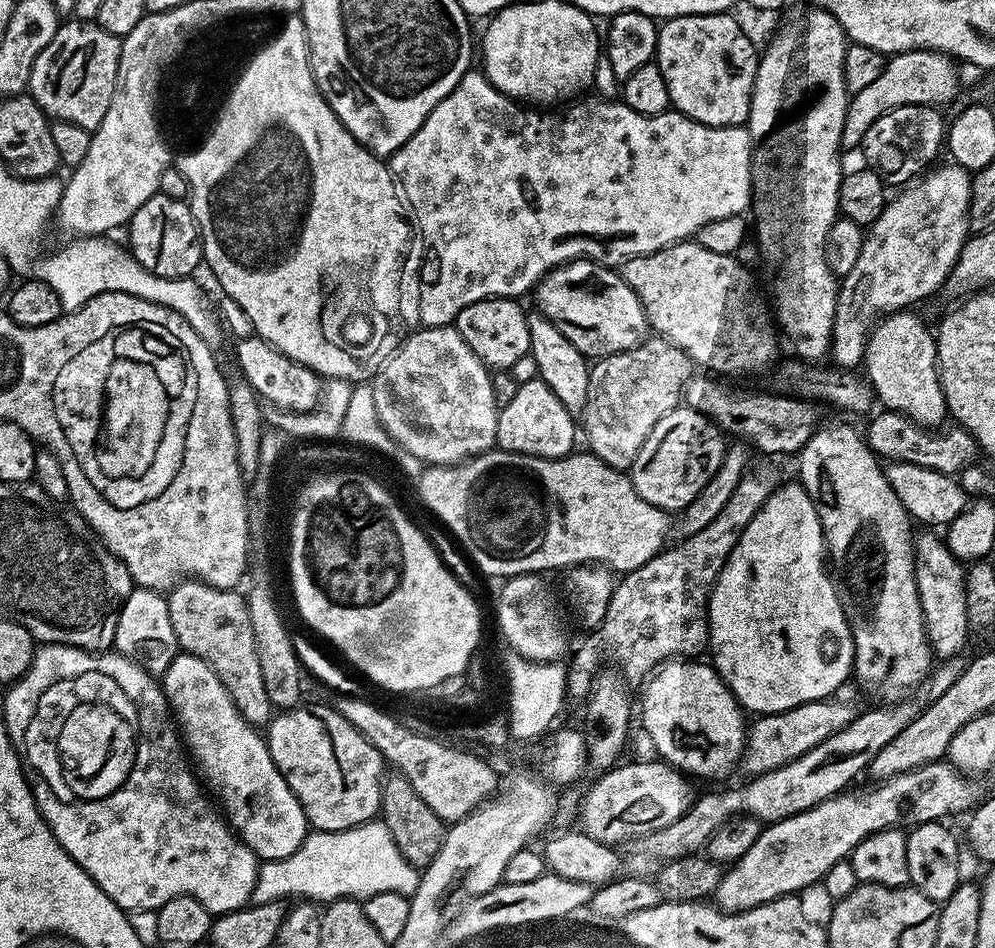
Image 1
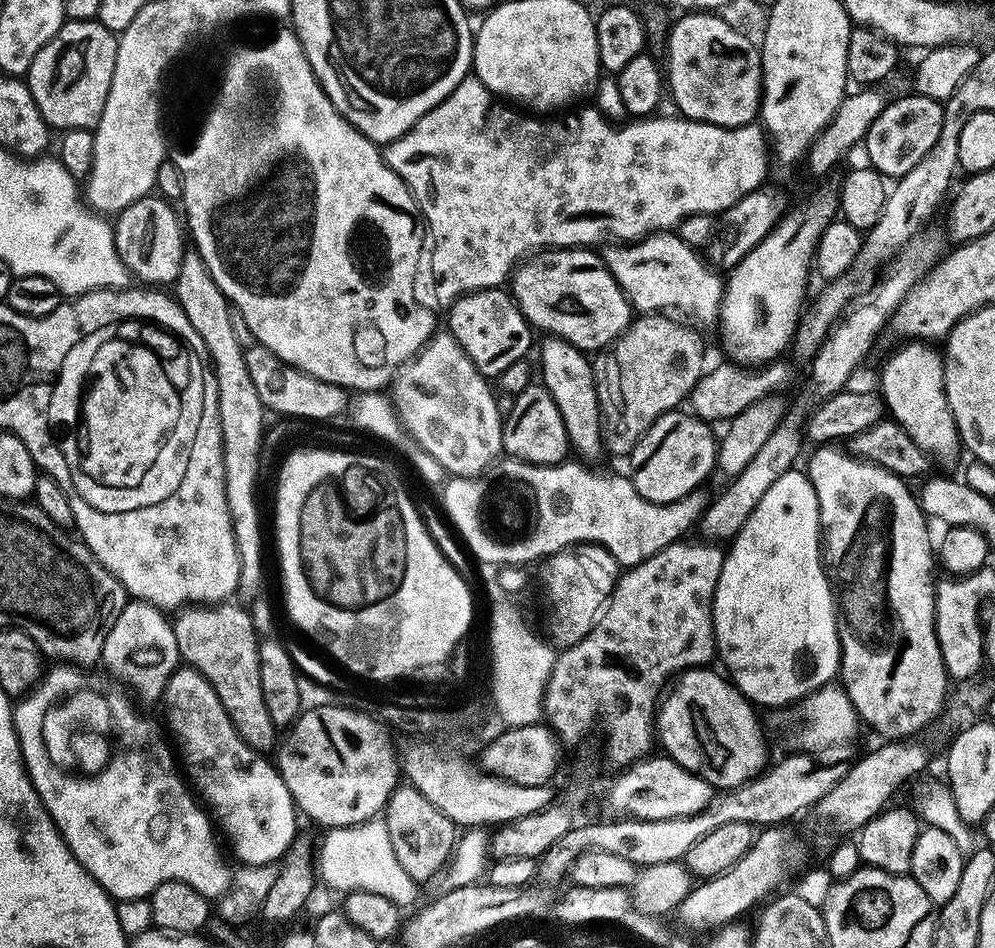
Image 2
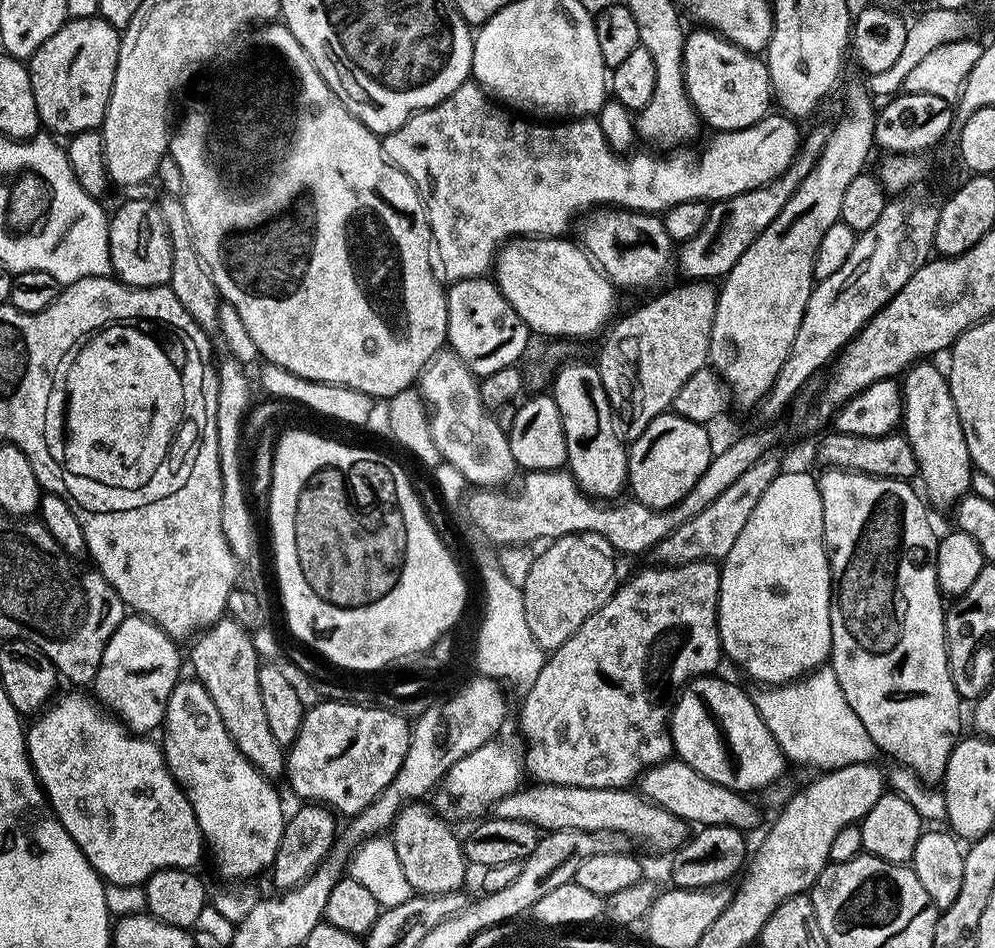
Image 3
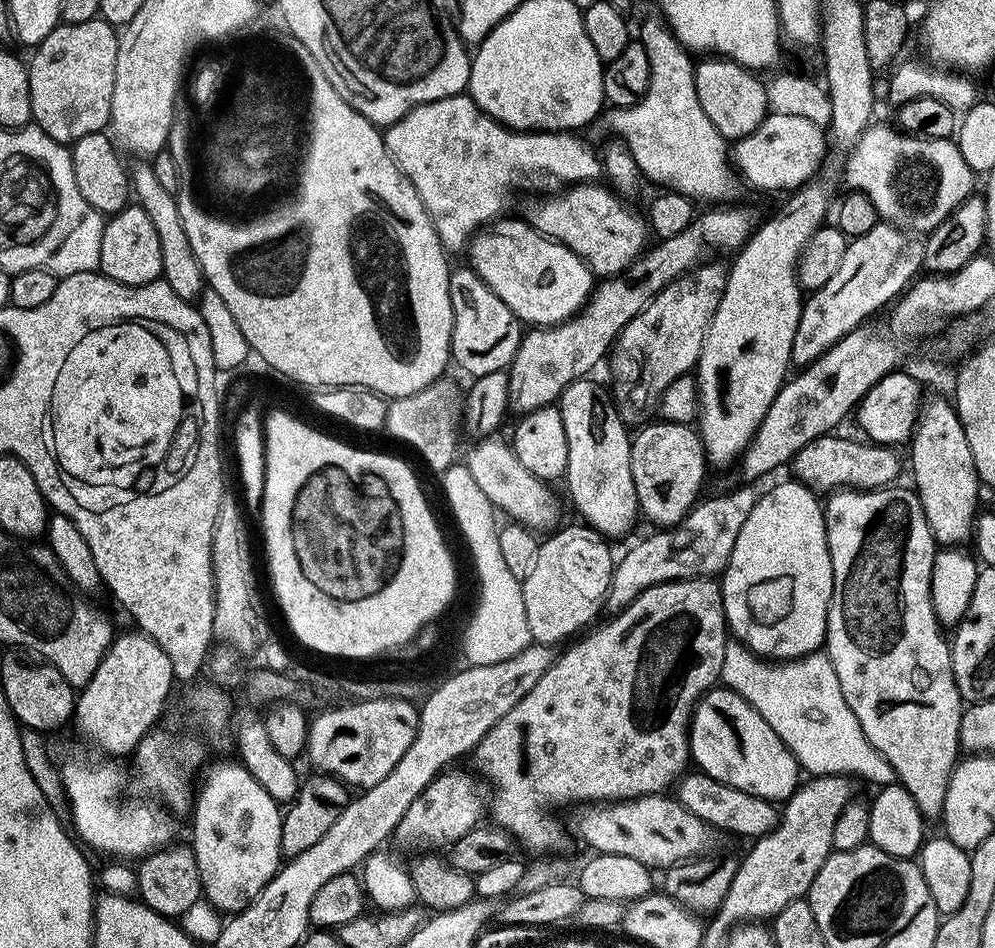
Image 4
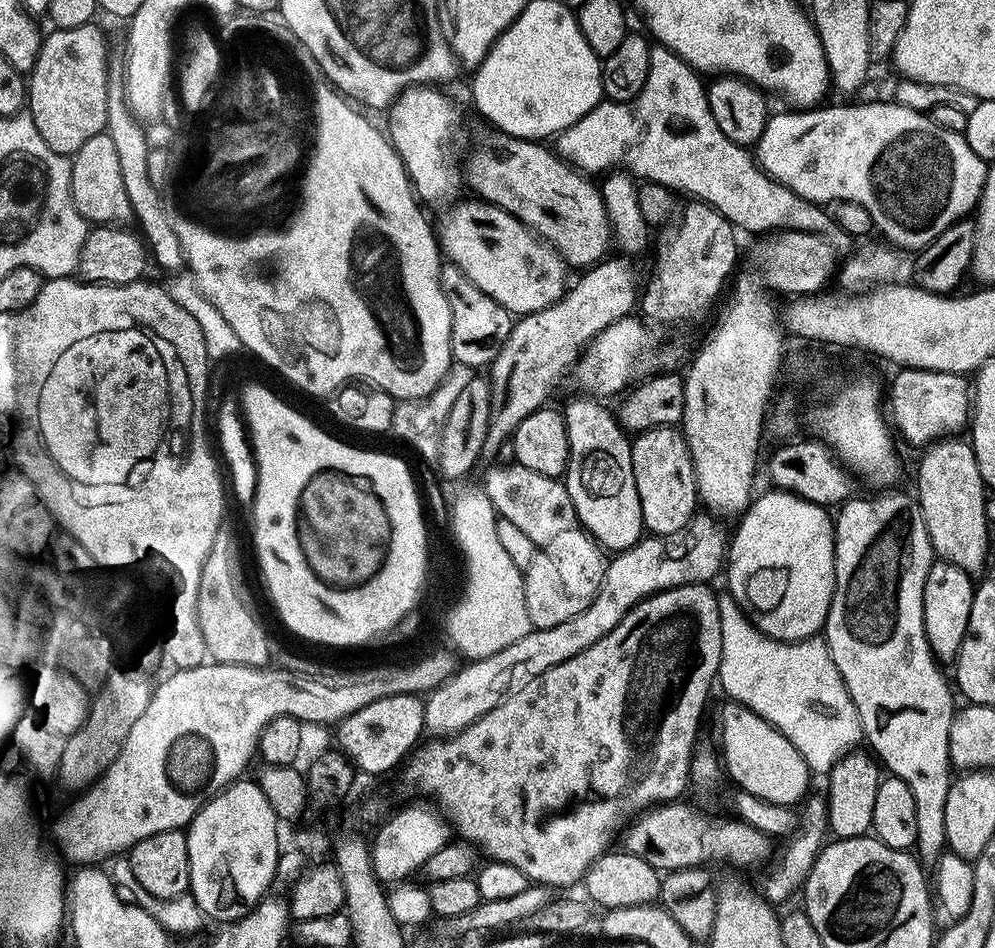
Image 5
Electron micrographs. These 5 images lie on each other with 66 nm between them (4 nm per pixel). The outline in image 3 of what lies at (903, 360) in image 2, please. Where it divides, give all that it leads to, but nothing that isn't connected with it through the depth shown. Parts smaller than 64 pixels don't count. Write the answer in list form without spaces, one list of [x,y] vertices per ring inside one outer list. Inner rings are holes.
[[[916,362],[903,373],[902,395],[904,397],[904,415],[902,417],[902,435],[910,442],[916,455],[916,467],[919,479],[924,479],[923,491],[929,505],[944,508],[955,505],[964,496],[969,495],[974,477],[970,450],[966,450],[966,434],[962,434],[962,422],[958,410],[954,410],[954,398],[950,394],[947,375],[940,372],[932,362]]]

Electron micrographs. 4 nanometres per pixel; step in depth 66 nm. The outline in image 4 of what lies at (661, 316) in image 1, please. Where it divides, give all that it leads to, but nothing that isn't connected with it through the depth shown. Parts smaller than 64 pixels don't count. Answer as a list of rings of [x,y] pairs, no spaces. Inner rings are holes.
[[[585,182],[565,187],[552,195],[549,200],[538,201],[526,213],[528,223],[544,236],[566,246],[597,277],[623,274],[649,247],[650,228],[645,217],[631,212],[611,187],[600,182]]]

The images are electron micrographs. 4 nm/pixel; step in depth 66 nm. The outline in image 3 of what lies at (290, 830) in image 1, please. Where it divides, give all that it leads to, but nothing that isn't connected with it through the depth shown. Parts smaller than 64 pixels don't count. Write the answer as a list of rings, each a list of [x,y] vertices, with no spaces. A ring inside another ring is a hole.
[[[184,678],[174,686],[174,694],[170,694],[170,702],[166,706],[163,732],[164,760],[172,771],[172,777],[184,789],[192,804],[199,830],[209,853],[212,852],[214,856],[219,872],[228,878],[227,881],[234,882],[250,880],[262,870],[267,871],[273,865],[279,848],[286,812],[282,810],[276,786],[245,758],[238,746],[234,746],[234,738],[230,738],[222,722],[222,714],[218,714],[218,706],[214,706],[214,698],[210,698],[199,680]]]

